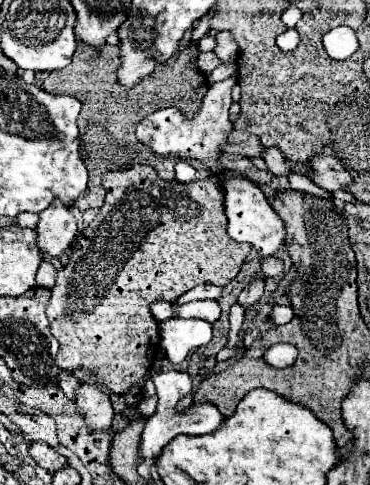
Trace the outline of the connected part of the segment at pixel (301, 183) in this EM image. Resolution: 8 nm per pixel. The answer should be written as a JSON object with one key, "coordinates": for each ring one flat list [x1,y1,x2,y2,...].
{"coordinates":[[290,174,288,180,290,180,290,188,292,188,292,190,300,190,300,192,306,192,306,194,314,194,314,196,318,196,318,198,330,198,330,200,332,200,332,192,316,186,308,176]]}

